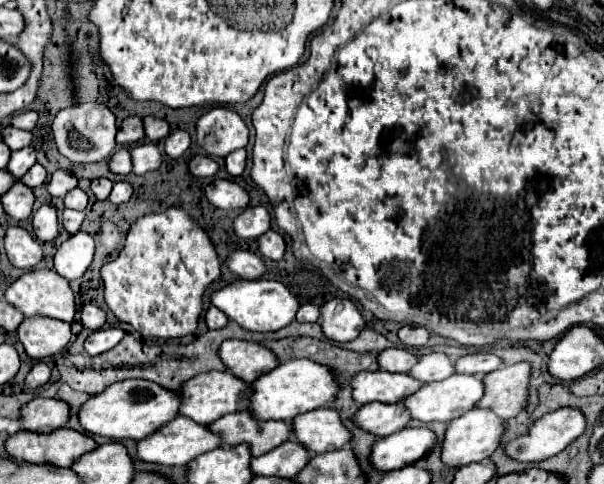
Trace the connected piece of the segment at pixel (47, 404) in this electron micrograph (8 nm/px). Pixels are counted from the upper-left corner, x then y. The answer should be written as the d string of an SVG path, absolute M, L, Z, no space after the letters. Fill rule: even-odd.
M36 397L20 407L20 429L34 433L52 433L68 423L70 407L60 399Z

